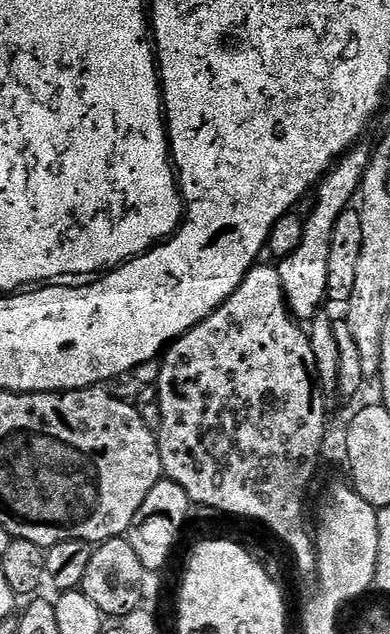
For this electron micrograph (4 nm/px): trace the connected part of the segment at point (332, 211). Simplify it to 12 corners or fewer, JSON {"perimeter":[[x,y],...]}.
{"perimeter":[[349,148],[315,189],[302,242],[279,261],[300,322],[328,300],[334,222],[357,199],[369,149]]}

